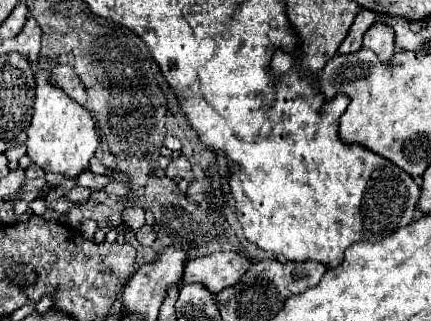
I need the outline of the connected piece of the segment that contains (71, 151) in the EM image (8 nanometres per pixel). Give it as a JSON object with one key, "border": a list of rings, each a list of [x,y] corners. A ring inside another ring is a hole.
{"border":[[[39,70],[35,78],[37,78],[35,88],[37,98],[33,120],[25,140],[27,156],[33,160],[33,164],[43,168],[45,172],[63,174],[65,178],[75,180],[81,172],[89,170],[89,160],[93,158],[99,146],[95,122],[83,106],[77,106],[77,102],[73,102],[67,94],[63,94],[63,90],[57,90],[57,86],[49,82],[49,70]]]}

